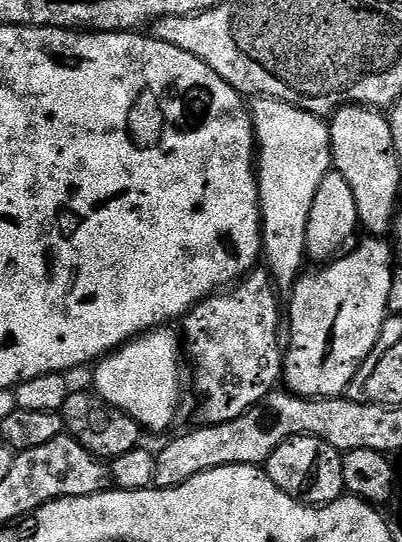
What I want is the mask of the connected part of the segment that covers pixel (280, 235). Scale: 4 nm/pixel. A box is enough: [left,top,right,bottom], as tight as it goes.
[253,96,332,291]

